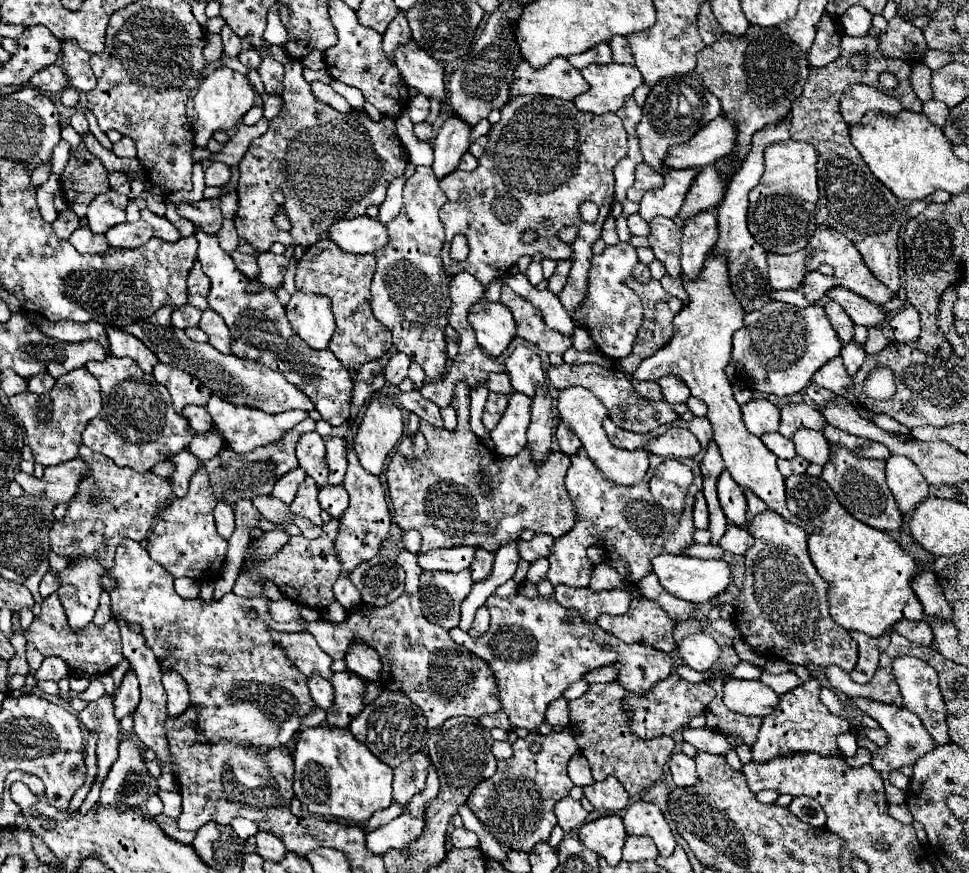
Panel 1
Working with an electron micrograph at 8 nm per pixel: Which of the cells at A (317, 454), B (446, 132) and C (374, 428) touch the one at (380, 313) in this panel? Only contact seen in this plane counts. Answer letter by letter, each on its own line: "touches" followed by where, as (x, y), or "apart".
A: apart
B: touches (433, 173)
C: apart

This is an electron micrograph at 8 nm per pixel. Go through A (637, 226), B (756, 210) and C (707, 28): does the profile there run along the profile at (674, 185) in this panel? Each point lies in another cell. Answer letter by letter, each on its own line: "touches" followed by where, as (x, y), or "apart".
A: touches (643, 217)
B: apart
C: apart

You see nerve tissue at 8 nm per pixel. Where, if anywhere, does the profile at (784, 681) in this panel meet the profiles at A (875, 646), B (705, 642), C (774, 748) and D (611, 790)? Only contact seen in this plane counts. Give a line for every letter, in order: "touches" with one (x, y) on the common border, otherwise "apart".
A: apart
B: apart
C: touches (791, 689)
D: apart

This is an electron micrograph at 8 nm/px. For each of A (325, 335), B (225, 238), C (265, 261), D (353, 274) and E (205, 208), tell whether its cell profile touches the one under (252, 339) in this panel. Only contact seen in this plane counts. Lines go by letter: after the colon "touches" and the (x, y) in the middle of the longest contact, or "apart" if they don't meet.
A: touches (299, 335)
B: touches (220, 246)
C: touches (260, 290)
D: touches (339, 361)
E: touches (205, 230)

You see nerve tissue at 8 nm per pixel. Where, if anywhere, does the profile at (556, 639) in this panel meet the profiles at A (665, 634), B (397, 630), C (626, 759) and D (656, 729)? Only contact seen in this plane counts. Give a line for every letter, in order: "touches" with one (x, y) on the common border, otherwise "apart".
A: touches (630, 643)
B: touches (481, 660)
C: touches (620, 686)
D: touches (651, 687)

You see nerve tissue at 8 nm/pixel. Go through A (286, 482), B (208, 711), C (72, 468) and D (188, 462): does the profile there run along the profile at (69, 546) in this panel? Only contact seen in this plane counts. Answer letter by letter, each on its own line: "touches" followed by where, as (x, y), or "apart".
A: apart
B: touches (117, 545)
C: touches (83, 479)
D: touches (171, 486)

